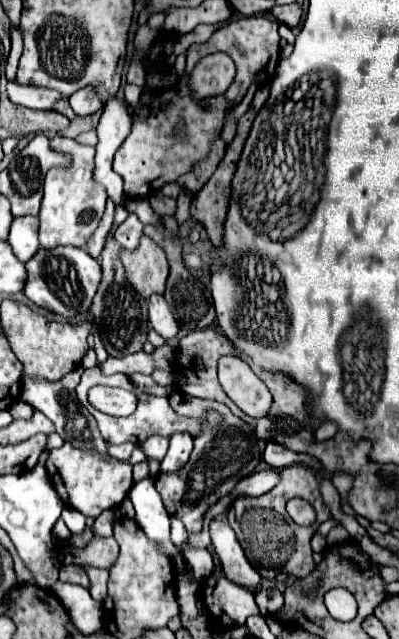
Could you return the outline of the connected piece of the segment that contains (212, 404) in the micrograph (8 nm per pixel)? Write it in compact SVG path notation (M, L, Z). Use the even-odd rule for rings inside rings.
M175 391L169 397L169 403L171 403L173 411L183 417L201 419L207 409L217 409L223 415L221 425L207 429L201 437L195 439L195 449L183 469L179 469L175 473L163 473L155 481L155 487L163 499L169 515L181 519L187 533L199 533L203 527L205 511L219 497L223 497L227 491L231 491L241 477L247 477L257 469L259 459L261 459L261 451L257 447L257 437L251 431L251 427L247 427L247 423L241 421L239 417L235 417L227 405L217 403L217 401L197 399L191 395L183 395L179 391Z

